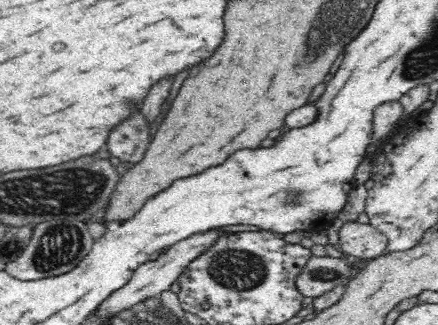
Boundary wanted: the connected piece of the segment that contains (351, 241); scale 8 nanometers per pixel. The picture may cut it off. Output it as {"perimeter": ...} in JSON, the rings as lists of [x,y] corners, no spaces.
{"perimeter":[[[346,222],[338,232],[340,251],[358,258],[374,259],[384,254],[387,248],[385,234],[374,229],[370,224]]]}

